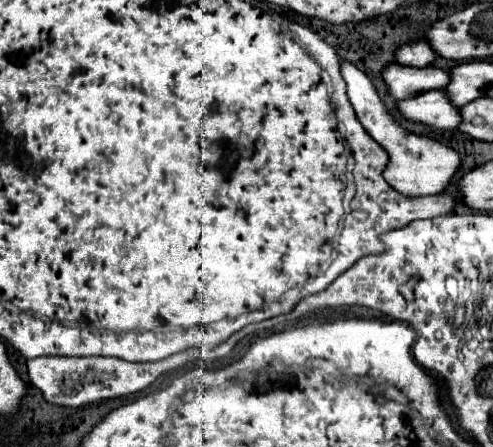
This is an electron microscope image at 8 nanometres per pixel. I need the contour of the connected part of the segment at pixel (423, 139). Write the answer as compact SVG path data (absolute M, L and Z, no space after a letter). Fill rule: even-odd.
M341 62L341 76L347 84L347 96L349 102L357 114L357 120L365 126L367 134L387 152L389 162L383 170L383 176L391 188L405 196L431 196L439 194L453 178L453 174L459 170L459 154L439 142L435 142L429 136L417 136L407 132L403 126L399 126L387 112L385 104L379 100L375 86L371 80L355 68L351 62Z

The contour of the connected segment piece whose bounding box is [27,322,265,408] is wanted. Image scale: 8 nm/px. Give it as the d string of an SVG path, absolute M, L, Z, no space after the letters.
M257 322L257 324L245 326L243 330L235 332L229 340L221 342L213 350L187 348L183 352L177 352L177 354L173 354L169 358L163 358L163 360L157 360L157 362L127 362L127 360L121 360L121 358L103 358L103 356L89 356L89 358L33 358L33 360L27 360L27 370L29 370L31 382L43 392L47 402L59 404L59 406L77 408L77 406L93 404L93 402L99 402L99 400L109 400L109 398L119 398L119 396L141 392L143 388L153 384L157 380L157 376L161 376L163 372L169 372L169 370L175 370L179 366L185 366L187 362L195 362L199 358L205 360L205 362L213 362L217 358L225 358L243 336L253 334L257 330L265 330L265 322Z

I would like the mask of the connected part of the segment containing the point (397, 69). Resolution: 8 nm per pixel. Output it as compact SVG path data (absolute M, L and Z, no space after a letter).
M387 64L381 70L381 78L395 100L405 100L415 94L427 90L441 90L449 84L449 76L445 70L427 66L427 68L411 68L399 64Z

